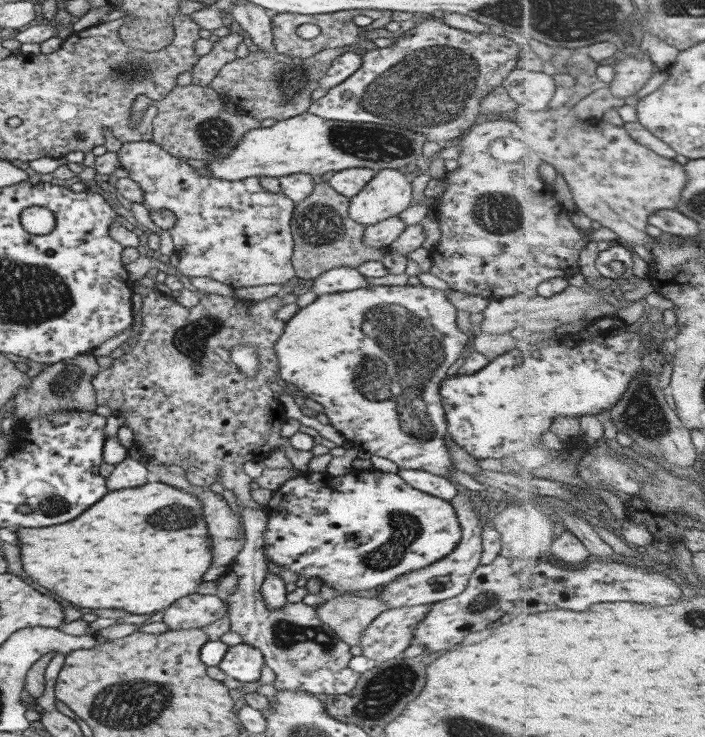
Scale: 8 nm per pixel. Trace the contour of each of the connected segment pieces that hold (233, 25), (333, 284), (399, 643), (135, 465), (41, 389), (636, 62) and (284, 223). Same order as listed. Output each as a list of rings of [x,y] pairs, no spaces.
[[[228,19],[227,24],[230,32],[227,36],[220,37],[213,44],[212,50],[201,56],[192,67],[192,83],[208,87],[218,71],[229,62],[237,58],[236,49],[246,36],[245,30],[238,21]]]
[[[340,265],[338,268],[323,272],[307,284],[310,290],[318,295],[348,292],[371,286],[357,268],[348,265]]]
[[[432,604],[386,609],[372,620],[360,637],[362,656],[376,663],[397,658],[413,644],[412,631]]]
[[[127,457],[120,464],[115,465],[115,469],[106,480],[107,487],[113,491],[142,486],[150,482],[151,477],[145,463]]]
[[[91,353],[78,355],[66,362],[43,365],[40,373],[30,379],[30,386],[18,390],[14,400],[14,421],[16,424],[27,423],[30,419],[58,411],[94,411],[98,404],[92,381],[101,369]]]
[[[636,56],[620,61],[615,69],[616,75],[610,87],[614,96],[624,99],[638,94],[654,78],[656,71],[662,70],[661,66],[649,57],[639,59]]]
[[[151,140],[125,142],[117,153],[121,168],[126,170],[128,178],[138,182],[144,192],[142,206],[149,212],[170,210],[176,215],[176,224],[171,226],[169,231],[174,241],[175,254],[179,259],[179,272],[190,278],[213,278],[233,289],[288,283],[296,276],[291,263],[294,252],[291,219],[297,204],[286,198],[282,192],[268,192],[262,188],[256,177],[226,181],[198,175],[185,159],[174,158],[174,155],[170,155]]]

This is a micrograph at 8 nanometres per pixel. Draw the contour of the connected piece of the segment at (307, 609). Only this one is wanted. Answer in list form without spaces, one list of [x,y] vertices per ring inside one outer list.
[[[250,507],[239,509],[245,529],[245,543],[232,566],[238,576],[238,584],[228,597],[230,630],[240,634],[244,643],[262,652],[265,668],[275,673],[274,687],[277,691],[308,692],[321,697],[348,694],[360,680],[360,673],[348,667],[354,657],[350,653],[349,644],[340,640],[332,628],[320,620],[314,607],[302,601],[286,601],[279,609],[271,609],[266,604],[261,586],[268,572],[265,530],[269,516],[266,510],[259,511]]]

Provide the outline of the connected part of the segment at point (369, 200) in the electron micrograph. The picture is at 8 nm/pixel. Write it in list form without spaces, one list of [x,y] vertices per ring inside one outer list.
[[[383,169],[377,172],[375,178],[357,196],[350,199],[348,213],[350,219],[367,227],[399,215],[413,200],[412,183],[408,182],[406,174],[398,169]]]

